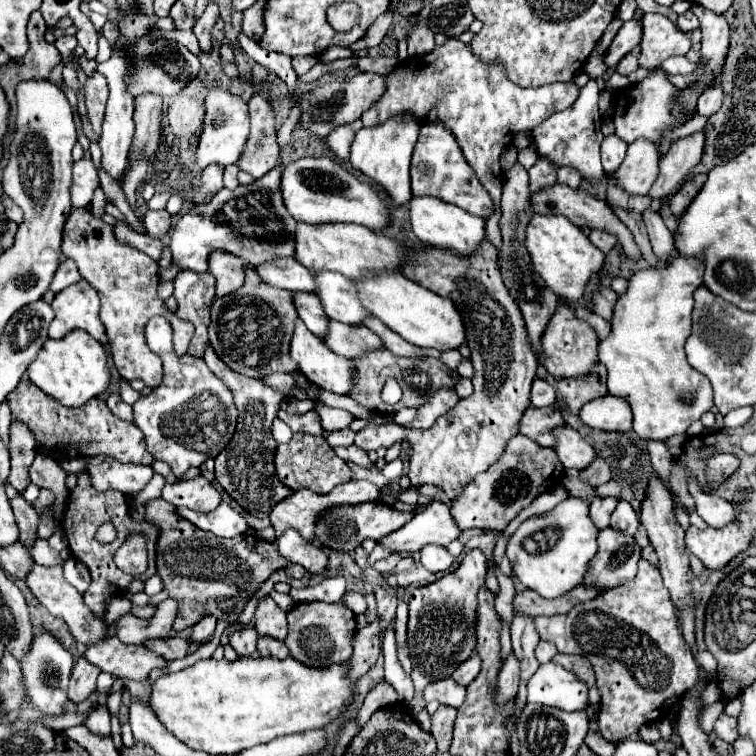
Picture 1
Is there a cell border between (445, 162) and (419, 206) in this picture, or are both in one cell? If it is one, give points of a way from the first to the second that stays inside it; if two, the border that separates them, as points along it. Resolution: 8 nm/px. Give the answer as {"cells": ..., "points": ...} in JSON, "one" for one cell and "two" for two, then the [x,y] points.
{"cells":"two","points":[[413,196],[427,195],[439,197],[442,201],[453,203],[459,208],[464,209],[464,211],[469,211],[472,215],[477,215],[486,220]]}

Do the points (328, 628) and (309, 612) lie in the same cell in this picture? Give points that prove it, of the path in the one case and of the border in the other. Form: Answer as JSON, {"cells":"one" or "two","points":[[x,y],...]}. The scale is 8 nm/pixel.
{"cells":"one","points":[[319,621]]}

